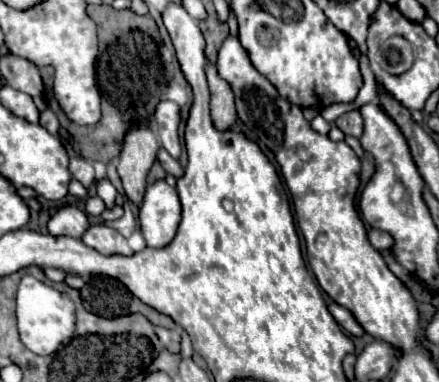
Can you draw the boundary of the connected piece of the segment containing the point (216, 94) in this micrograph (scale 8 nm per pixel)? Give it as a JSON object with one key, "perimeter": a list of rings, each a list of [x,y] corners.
{"perimeter":[[[208,64],[206,68],[208,86],[210,86],[210,116],[218,130],[232,130],[236,126],[236,108],[232,90],[228,90],[228,82],[224,82],[216,74],[216,66]]]}

